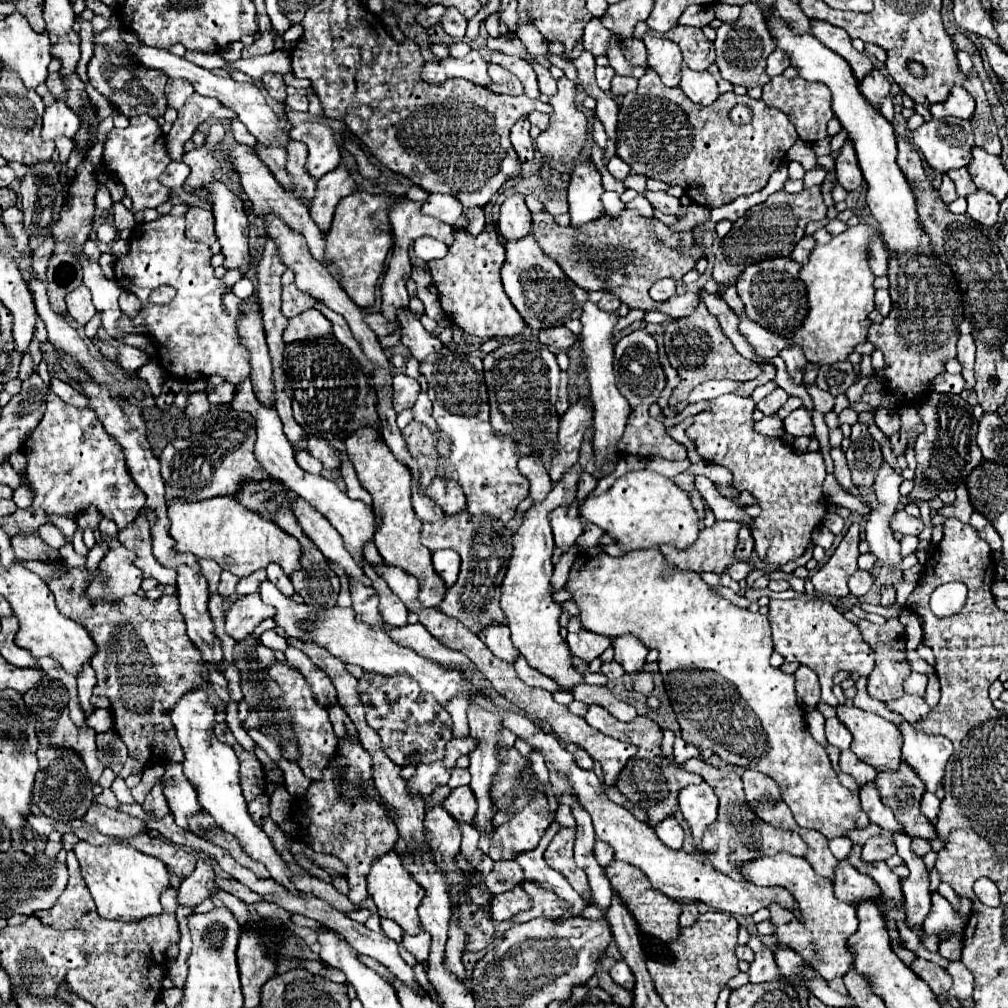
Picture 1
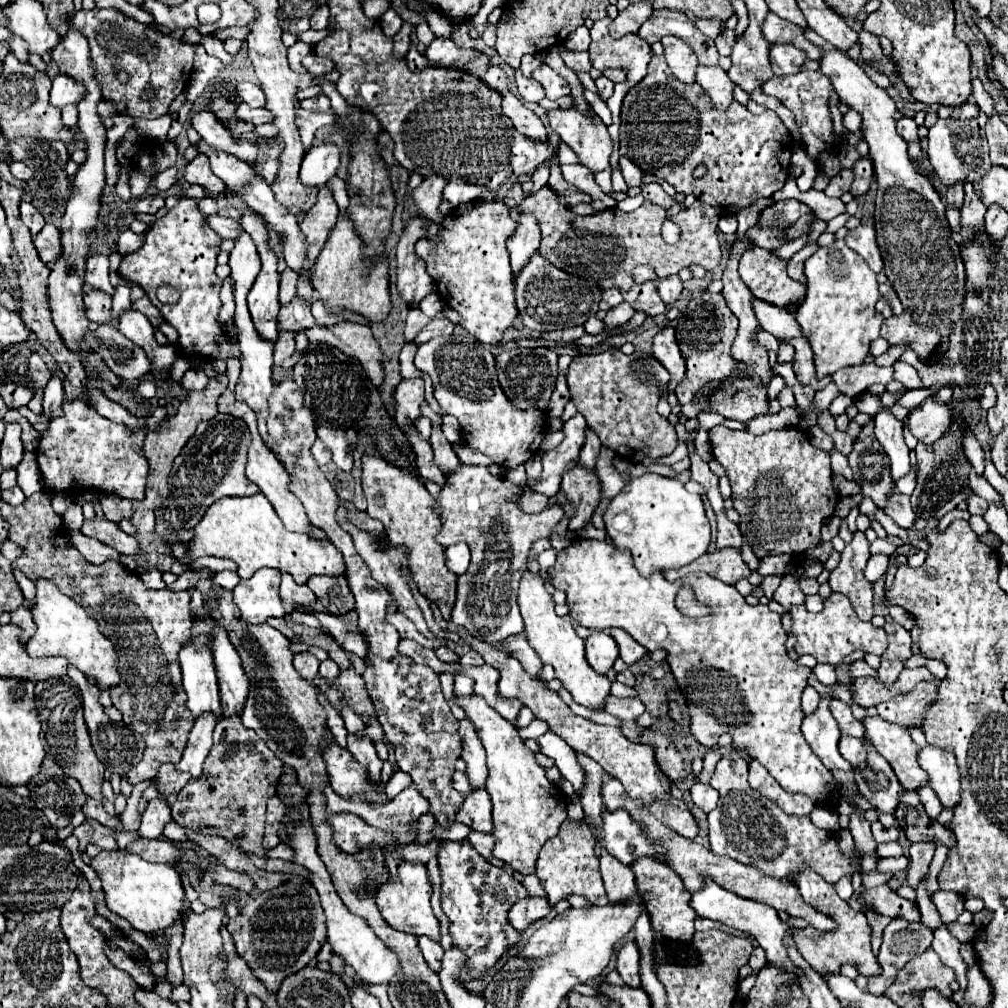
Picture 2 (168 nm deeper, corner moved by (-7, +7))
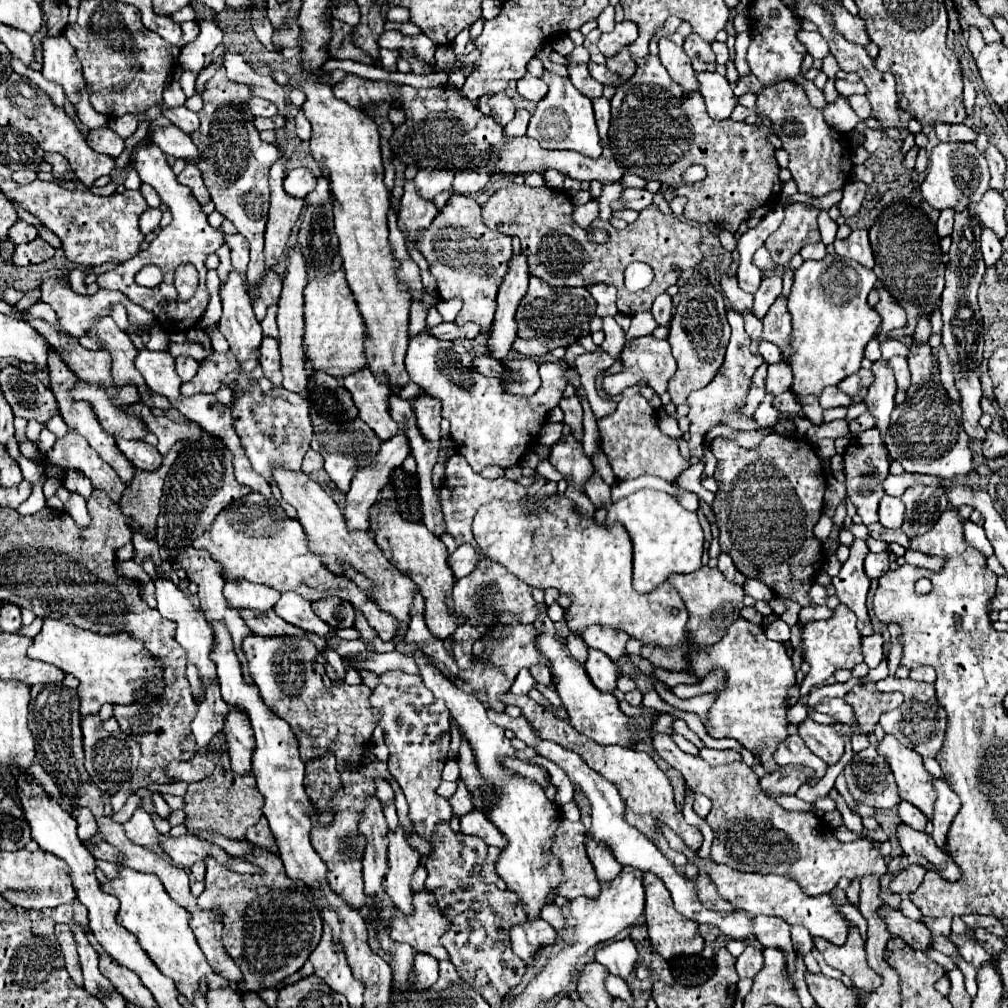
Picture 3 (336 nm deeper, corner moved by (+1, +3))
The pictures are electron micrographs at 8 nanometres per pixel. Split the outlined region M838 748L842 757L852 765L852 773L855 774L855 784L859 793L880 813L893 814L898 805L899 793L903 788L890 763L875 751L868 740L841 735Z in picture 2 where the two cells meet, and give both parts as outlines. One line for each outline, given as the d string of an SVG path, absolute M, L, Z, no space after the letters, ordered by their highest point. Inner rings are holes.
M841 735L838 748L842 757L852 765L852 768L864 764L867 760L867 746L863 739Z
M865 740L867 760L853 768L855 784L859 793L880 813L893 814L898 805L899 793L903 788L890 763L875 751L873 745Z

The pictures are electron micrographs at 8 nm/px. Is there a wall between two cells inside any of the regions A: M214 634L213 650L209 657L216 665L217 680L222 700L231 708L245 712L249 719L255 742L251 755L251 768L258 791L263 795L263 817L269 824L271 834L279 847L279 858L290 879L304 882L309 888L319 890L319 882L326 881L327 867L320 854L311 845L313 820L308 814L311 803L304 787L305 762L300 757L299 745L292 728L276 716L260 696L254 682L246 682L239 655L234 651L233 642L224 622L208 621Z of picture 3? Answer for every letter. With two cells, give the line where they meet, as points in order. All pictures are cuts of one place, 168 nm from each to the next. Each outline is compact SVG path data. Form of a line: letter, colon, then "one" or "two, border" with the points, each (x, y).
A: one

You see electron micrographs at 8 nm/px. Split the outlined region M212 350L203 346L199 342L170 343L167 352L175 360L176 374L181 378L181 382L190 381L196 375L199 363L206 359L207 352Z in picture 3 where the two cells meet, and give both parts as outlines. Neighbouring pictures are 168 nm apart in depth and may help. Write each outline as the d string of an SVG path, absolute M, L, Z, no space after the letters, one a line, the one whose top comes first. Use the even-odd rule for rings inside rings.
M189 342L186 343L170 343L167 352L172 355L173 359L176 357L193 357L199 363L206 359L207 352L212 350L211 345L209 347L203 346L199 342Z
M176 357L176 374L181 378L181 382L190 381L196 375L199 368L199 362L193 357Z

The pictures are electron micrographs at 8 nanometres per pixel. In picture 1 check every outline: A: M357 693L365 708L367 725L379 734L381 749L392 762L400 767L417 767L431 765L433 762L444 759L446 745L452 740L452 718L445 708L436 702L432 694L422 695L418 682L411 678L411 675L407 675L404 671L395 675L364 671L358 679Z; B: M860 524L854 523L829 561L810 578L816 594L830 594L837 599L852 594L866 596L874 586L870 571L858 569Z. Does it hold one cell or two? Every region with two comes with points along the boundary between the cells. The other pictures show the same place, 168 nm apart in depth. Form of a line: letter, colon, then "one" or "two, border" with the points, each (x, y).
A: one
B: two, border (857, 568), (847, 580), (850, 593)

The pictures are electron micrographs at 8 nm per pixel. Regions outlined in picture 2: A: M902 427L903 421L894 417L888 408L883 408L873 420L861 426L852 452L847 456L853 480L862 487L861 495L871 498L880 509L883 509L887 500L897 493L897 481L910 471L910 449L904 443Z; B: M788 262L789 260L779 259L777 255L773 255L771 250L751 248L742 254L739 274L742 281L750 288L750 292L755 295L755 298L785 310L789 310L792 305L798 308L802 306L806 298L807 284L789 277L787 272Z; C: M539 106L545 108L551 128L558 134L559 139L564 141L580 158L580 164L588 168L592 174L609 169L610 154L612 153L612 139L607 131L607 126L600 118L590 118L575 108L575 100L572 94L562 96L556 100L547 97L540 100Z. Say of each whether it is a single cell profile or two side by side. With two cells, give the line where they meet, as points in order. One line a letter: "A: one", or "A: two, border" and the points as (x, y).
A: two, border (873, 420), (874, 437), (889, 462), (891, 480), (887, 499)
B: one
C: two, border (574, 108), (553, 108), (547, 110)

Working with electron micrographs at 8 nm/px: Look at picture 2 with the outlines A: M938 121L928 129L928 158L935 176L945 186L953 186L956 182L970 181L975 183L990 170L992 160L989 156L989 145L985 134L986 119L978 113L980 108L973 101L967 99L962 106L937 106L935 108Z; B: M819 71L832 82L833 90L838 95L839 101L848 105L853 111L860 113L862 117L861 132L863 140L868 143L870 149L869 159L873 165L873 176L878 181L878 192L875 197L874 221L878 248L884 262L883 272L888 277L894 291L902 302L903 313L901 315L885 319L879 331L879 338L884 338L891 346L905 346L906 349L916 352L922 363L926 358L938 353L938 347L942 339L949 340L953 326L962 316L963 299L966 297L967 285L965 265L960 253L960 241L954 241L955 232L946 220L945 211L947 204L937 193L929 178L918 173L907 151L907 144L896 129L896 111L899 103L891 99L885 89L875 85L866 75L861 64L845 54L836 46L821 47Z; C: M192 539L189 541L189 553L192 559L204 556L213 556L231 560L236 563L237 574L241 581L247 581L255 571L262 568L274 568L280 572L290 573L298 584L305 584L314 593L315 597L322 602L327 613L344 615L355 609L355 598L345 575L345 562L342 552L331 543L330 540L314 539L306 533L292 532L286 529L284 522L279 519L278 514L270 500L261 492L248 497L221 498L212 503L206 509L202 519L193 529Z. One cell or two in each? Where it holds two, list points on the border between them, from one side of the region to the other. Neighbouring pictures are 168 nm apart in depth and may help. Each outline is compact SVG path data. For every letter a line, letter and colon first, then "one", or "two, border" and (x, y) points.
A: two, border (978, 116), (964, 119), (939, 118)
B: one
C: two, border (344, 574), (312, 575), (305, 583)

